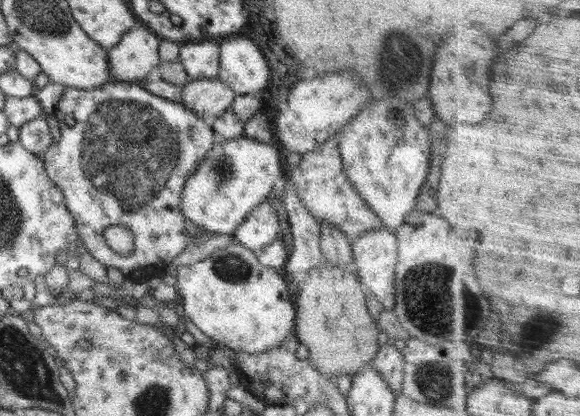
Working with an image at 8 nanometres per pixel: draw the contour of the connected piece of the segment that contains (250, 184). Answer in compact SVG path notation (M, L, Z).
M216 135L213 149L187 178L181 192L181 211L209 234L234 235L239 224L278 187L284 177L280 146L250 140L247 135L228 139Z

